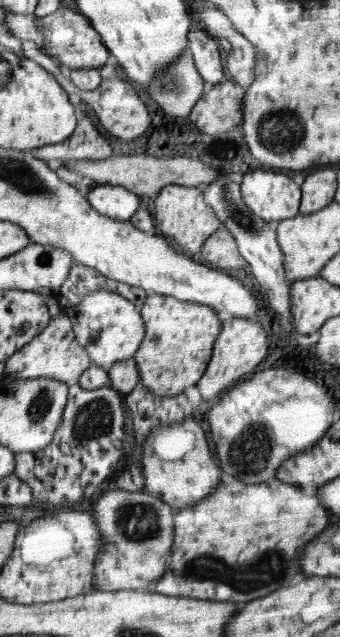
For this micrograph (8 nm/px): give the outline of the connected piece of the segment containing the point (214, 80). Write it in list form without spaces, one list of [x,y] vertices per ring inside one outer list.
[[[189,31],[188,46],[198,73],[207,84],[219,84],[225,80],[218,39],[209,31]]]

